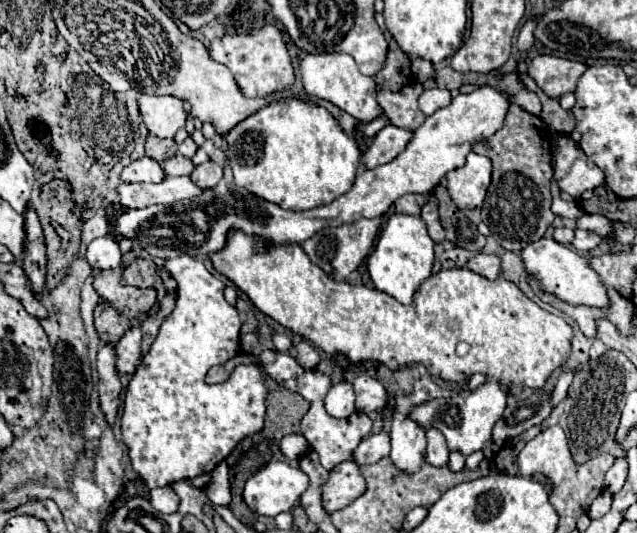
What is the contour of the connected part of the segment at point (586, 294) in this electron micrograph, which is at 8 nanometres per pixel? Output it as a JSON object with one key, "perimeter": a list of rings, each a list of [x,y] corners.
{"perimeter":[[[540,238],[538,242],[528,244],[522,252],[520,258],[524,262],[526,274],[536,278],[542,286],[544,292],[556,296],[558,300],[570,304],[570,306],[596,306],[596,308],[604,308],[608,310],[608,306],[612,306],[608,302],[608,288],[604,286],[604,282],[600,282],[600,276],[596,274],[596,270],[592,270],[592,266],[588,264],[586,256],[578,254],[576,250],[558,244],[552,238]]]}

